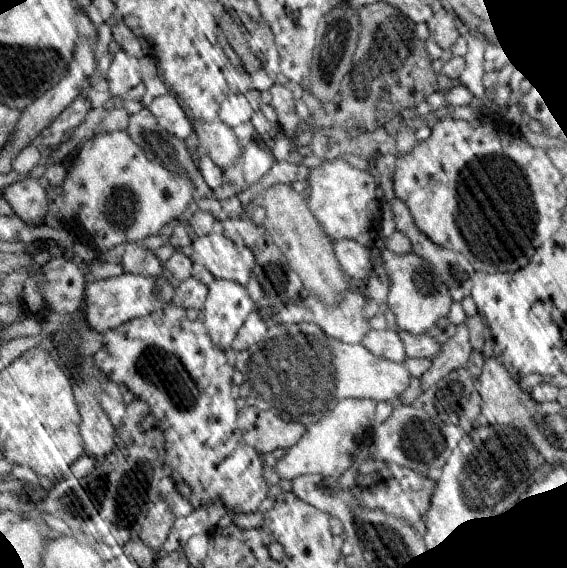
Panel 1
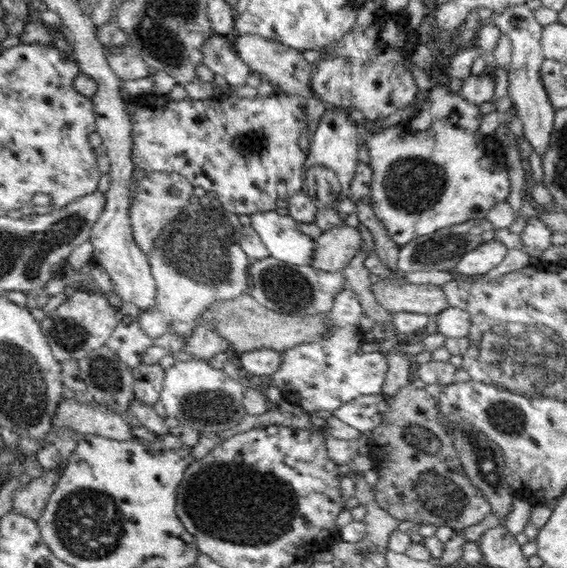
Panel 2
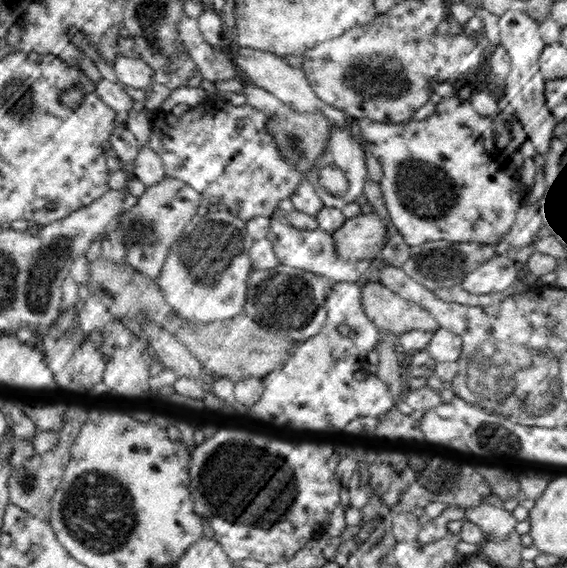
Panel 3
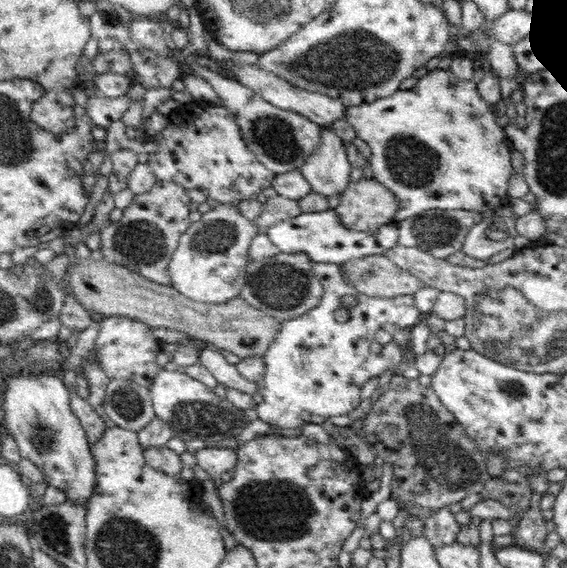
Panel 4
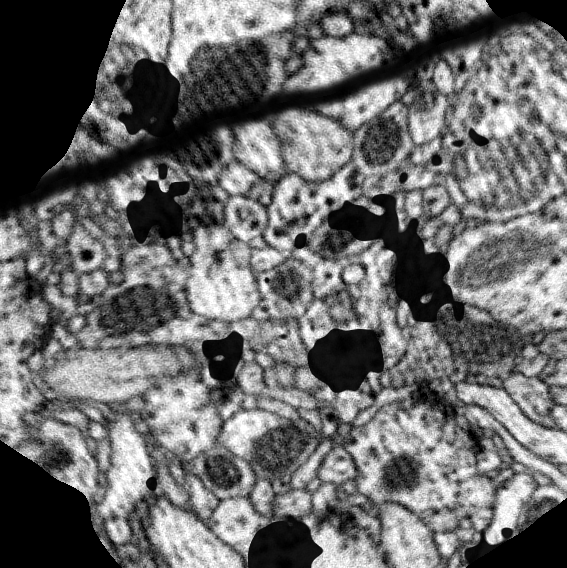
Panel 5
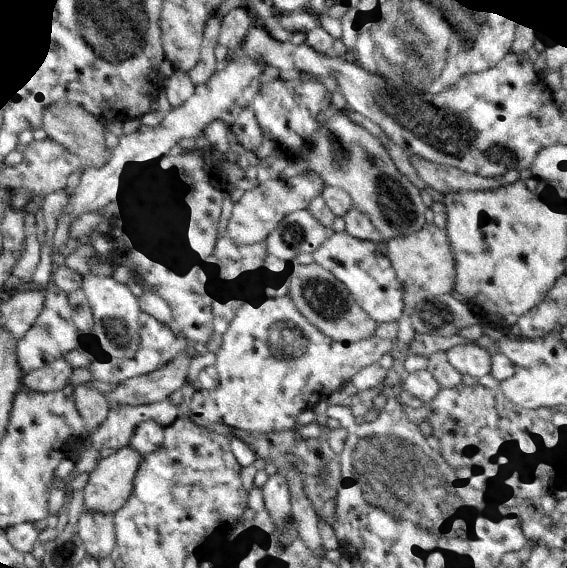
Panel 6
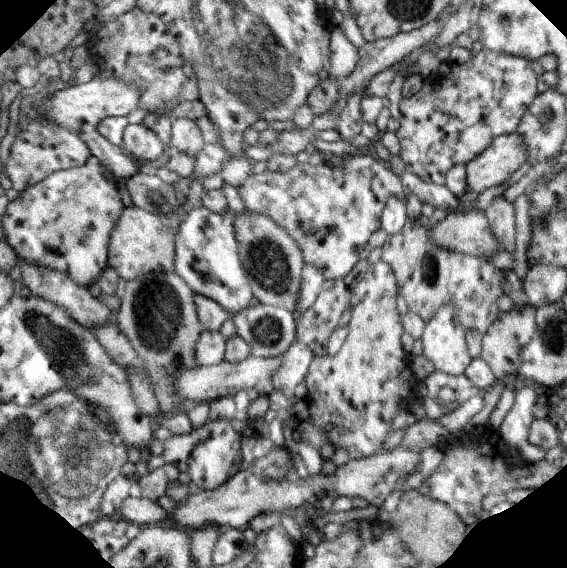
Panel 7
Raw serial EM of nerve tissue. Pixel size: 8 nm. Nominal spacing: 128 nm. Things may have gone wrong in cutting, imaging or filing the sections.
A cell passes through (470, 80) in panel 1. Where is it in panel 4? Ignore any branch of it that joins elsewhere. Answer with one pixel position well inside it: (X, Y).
(461, 562)

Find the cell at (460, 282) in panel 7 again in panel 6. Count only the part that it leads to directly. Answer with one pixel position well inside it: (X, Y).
(159, 346)

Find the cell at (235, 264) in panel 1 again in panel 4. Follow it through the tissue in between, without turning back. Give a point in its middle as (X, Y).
(365, 205)

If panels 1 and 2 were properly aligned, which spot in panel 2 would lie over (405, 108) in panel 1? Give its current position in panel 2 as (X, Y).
(383, 473)

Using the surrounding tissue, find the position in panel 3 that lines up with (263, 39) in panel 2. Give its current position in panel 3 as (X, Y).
(258, 47)

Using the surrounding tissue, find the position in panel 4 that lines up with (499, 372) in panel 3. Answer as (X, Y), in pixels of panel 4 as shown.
(507, 323)

